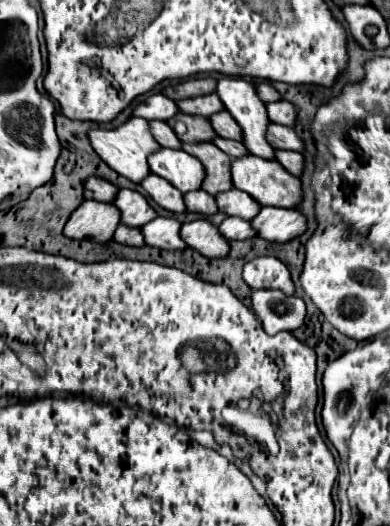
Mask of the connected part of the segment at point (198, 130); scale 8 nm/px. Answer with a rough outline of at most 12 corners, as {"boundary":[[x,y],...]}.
{"boundary":[[178,114],[168,120],[182,122],[186,132],[182,142],[198,144],[212,142],[218,134],[214,132],[208,118]]}

